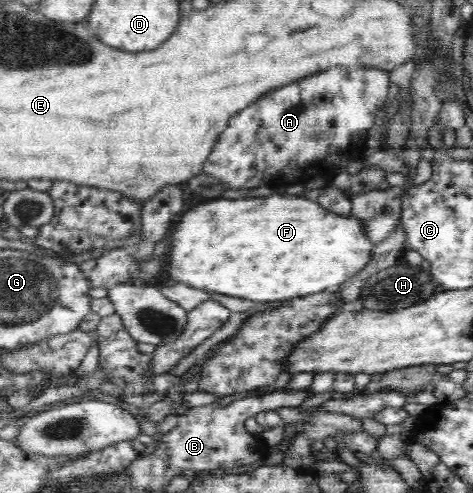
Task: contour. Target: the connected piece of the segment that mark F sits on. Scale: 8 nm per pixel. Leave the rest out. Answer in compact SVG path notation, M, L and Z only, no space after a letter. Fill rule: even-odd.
M266 196L266 198L240 198L240 200L212 200L208 204L198 204L186 211L178 224L172 230L170 236L170 244L168 244L168 276L180 284L204 290L210 295L230 296L234 299L251 300L256 303L274 302L274 300L291 301L294 298L302 298L308 294L316 294L316 292L324 292L328 286L336 286L342 284L344 280L348 280L350 276L354 276L358 270L364 268L364 264L370 258L370 252L373 251L372 243L368 241L360 222L352 217L338 218L334 214L328 214L326 210L322 210L316 201L304 200L304 198L292 198L292 196Z

